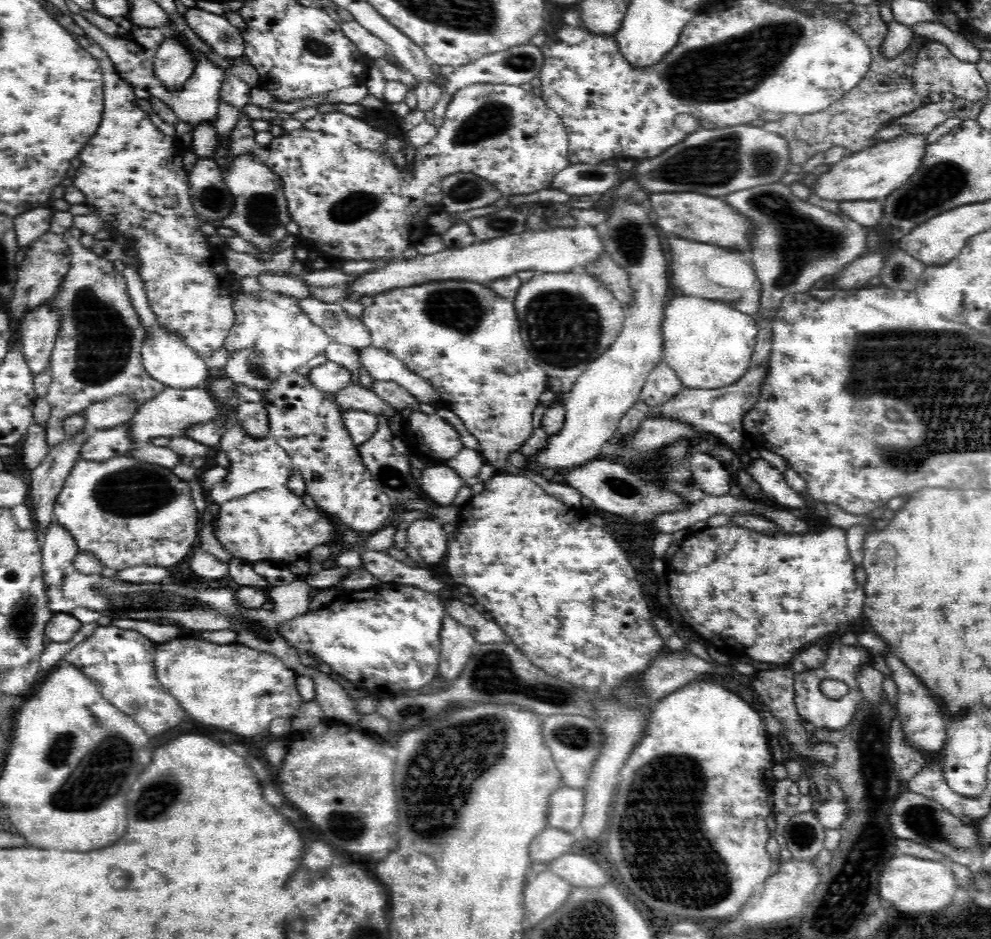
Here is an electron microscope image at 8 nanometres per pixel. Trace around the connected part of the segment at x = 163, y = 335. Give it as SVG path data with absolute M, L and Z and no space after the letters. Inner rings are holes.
M154 323L153 327L146 332L141 357L149 376L158 382L162 382L167 387L207 388L209 385L207 382L209 376L208 360L200 356L191 346L186 346L185 341L177 338L177 334L173 330L160 328L157 323Z

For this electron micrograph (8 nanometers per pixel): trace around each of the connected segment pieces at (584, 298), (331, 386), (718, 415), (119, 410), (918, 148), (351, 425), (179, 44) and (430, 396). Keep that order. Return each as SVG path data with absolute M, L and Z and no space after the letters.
M574 272L536 273L522 283L513 300L521 339L548 378L562 383L569 393L586 367L618 338L625 323L625 309L611 290L590 274Z
M326 361L324 364L304 370L312 386L320 391L337 392L354 383L353 375L348 368L334 362Z
M767 364L749 368L741 380L726 387L715 388L714 390L699 390L685 387L676 396L670 398L668 402L652 407L648 417L660 415L660 417L668 417L674 419L674 421L678 419L682 423L690 423L690 425L696 427L699 433L709 432L716 434L735 454L744 457L746 451L743 444L745 432L741 420L749 410L754 408L754 404L758 402L760 387L766 380L766 367Z
M116 394L85 408L85 421L97 429L117 427L131 420L135 402L127 394Z
M902 134L865 148L864 151L848 153L848 156L830 166L829 171L820 176L814 190L818 196L828 200L882 200L906 184L910 176L914 176L929 145L926 138L928 134Z
M350 409L342 414L341 422L351 442L360 446L368 442L380 426L379 417L372 411Z
M176 35L166 36L152 59L156 78L170 91L180 91L200 64L200 53Z
M370 345L368 348L360 349L359 353L361 364L374 381L396 382L412 393L420 403L434 402L434 390L431 390L430 383L408 371L390 352Z

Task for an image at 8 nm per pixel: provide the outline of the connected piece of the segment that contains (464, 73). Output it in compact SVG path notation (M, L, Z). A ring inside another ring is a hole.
M529 43L512 46L508 50L500 50L500 52L492 52L492 54L482 54L474 62L468 62L464 66L454 68L454 72L447 77L446 84L441 88L446 94L453 96L461 88L476 83L504 83L520 86L538 77L542 64L543 56L540 48Z

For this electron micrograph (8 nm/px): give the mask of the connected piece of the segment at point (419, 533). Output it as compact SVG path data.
M429 518L415 520L409 525L407 542L418 550L418 554L428 566L440 566L443 563L449 544L442 525Z

